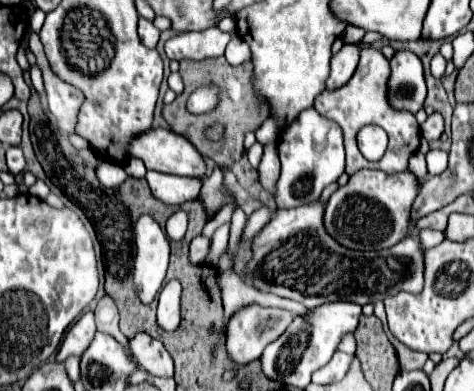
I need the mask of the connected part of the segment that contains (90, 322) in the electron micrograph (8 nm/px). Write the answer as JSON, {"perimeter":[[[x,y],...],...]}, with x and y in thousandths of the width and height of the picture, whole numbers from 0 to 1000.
{"perimeter":[[[181,795],[181,801],[152,831],[152,841],[139,852],[139,862],[135,862],[131,882],[127,882],[127,898],[122,898],[122,908],[118,908],[118,918],[122,918],[122,923],[139,923],[139,918],[152,913],[152,908],[169,913],[169,908],[186,893],[190,872],[198,867],[198,852],[203,852],[198,801],[194,801],[194,795]]]}

